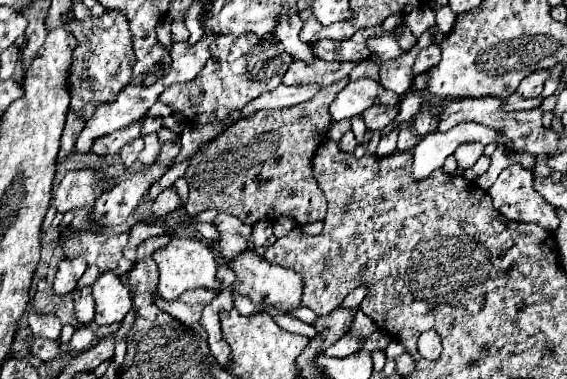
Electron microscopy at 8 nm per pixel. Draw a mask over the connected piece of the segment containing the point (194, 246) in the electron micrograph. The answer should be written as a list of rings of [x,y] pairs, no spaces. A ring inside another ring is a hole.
[[[171,237],[171,241],[157,249],[153,253],[153,259],[159,265],[159,285],[157,285],[157,293],[171,301],[177,299],[181,293],[185,293],[187,289],[195,289],[195,287],[205,287],[205,289],[221,289],[221,281],[217,281],[215,273],[217,273],[217,263],[215,257],[209,249],[209,245],[201,239],[191,239],[191,237]]]

